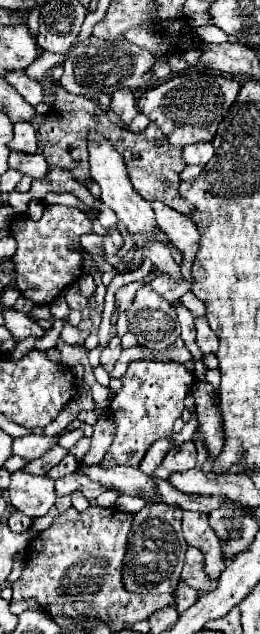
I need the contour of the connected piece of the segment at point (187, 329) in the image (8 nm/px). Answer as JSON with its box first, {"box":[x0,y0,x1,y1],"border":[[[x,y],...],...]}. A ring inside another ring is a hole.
{"box":[174,303,204,361],"border":[[[174,303],[178,321],[180,321],[180,329],[182,329],[182,339],[184,339],[184,347],[192,353],[192,361],[204,361],[204,353],[198,349],[198,343],[194,341],[194,315],[180,303]]]}

